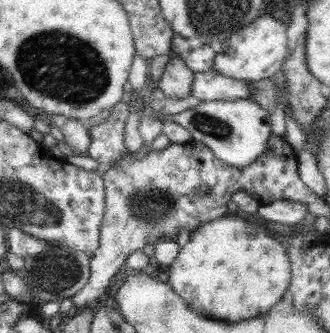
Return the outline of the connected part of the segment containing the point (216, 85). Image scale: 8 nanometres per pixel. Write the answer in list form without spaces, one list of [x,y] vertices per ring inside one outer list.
[[[215,70],[195,73],[191,94],[201,102],[234,99],[251,99],[251,89],[247,81],[227,77]]]

